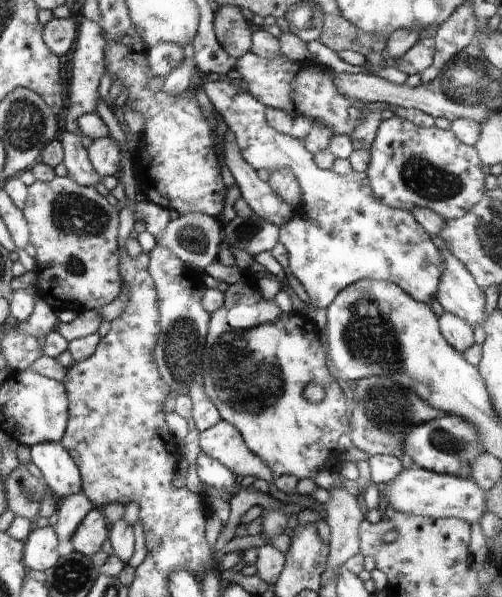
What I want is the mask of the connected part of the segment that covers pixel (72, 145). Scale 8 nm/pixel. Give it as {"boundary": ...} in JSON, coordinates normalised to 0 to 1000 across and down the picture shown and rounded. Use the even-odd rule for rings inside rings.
{"boundary":[[[131,219],[116,231],[127,256],[124,273],[133,281],[135,293],[165,313],[189,313],[201,303],[201,293],[185,280],[175,250],[161,241],[161,228]]]}

